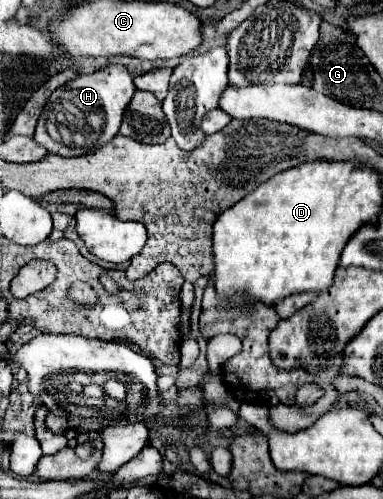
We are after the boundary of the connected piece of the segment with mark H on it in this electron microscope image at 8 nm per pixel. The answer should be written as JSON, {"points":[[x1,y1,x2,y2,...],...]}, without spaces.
{"points":[[109,63,89,75,77,75,59,89,55,89,45,103,35,129,35,141,47,147,49,153,61,157,79,157,109,143,121,127,123,113,135,93,133,77,127,67]]}

